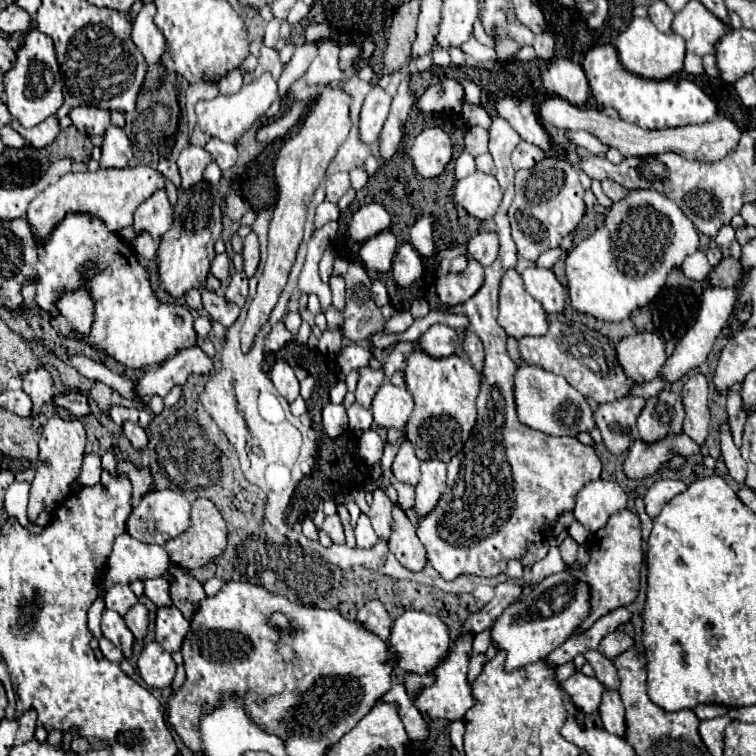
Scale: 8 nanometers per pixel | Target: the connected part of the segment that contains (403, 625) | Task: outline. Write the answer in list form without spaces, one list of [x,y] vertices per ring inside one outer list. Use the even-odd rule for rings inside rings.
[[[408,610],[402,616],[394,620],[392,634],[388,640],[388,648],[392,654],[396,654],[396,666],[404,672],[416,672],[416,674],[426,674],[434,666],[438,666],[448,652],[450,638],[448,638],[448,628],[446,624],[428,612],[420,610]]]

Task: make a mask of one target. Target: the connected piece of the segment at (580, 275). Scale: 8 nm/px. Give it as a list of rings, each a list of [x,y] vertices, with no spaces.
[[[630,190],[626,200],[616,202],[608,210],[606,224],[592,236],[576,244],[566,258],[566,280],[572,308],[606,322],[622,322],[634,310],[644,308],[660,292],[672,268],[678,268],[688,254],[698,250],[698,232],[684,212],[666,196],[654,190]]]

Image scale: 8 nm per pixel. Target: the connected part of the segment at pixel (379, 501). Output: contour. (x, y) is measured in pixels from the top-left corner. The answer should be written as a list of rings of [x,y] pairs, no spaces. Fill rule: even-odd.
[[[374,490],[374,502],[370,506],[368,518],[372,522],[374,532],[384,542],[390,540],[390,522],[392,522],[392,514],[390,512],[392,512],[392,500],[382,490]]]

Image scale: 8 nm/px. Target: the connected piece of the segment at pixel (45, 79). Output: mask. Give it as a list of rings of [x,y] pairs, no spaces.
[[[36,26],[26,32],[16,52],[14,66],[4,74],[4,96],[12,118],[18,120],[24,128],[40,124],[48,116],[56,114],[56,110],[62,106],[62,76],[56,60],[54,42]]]

